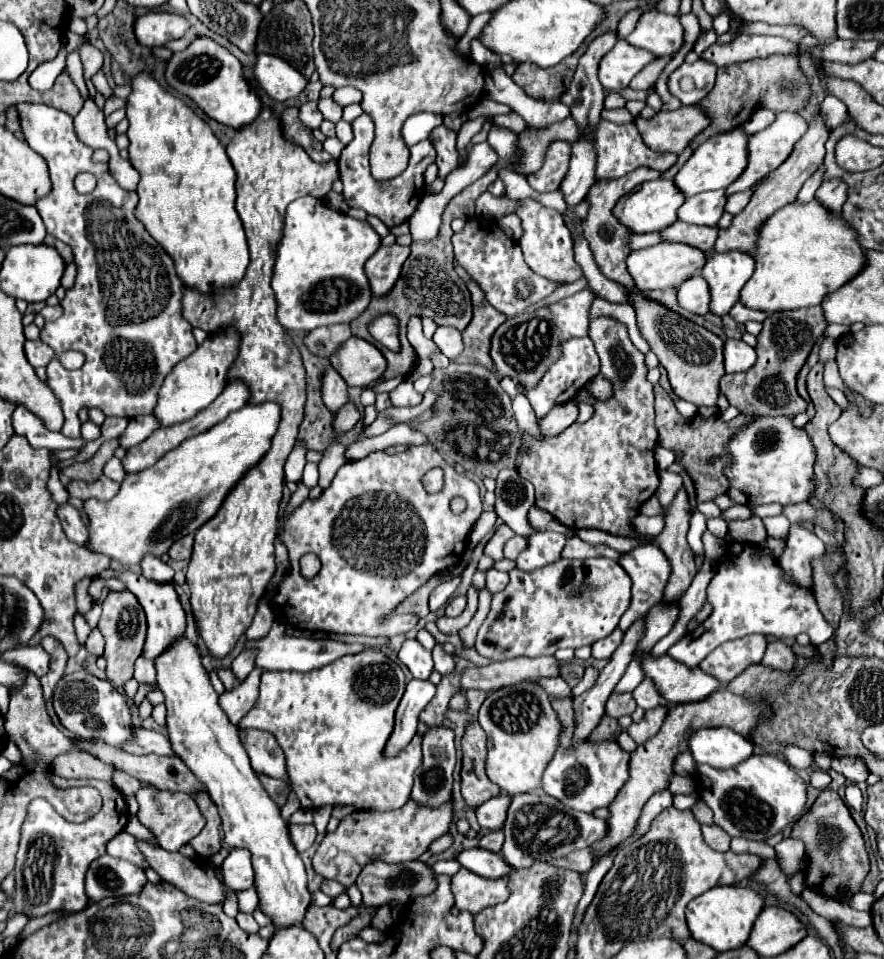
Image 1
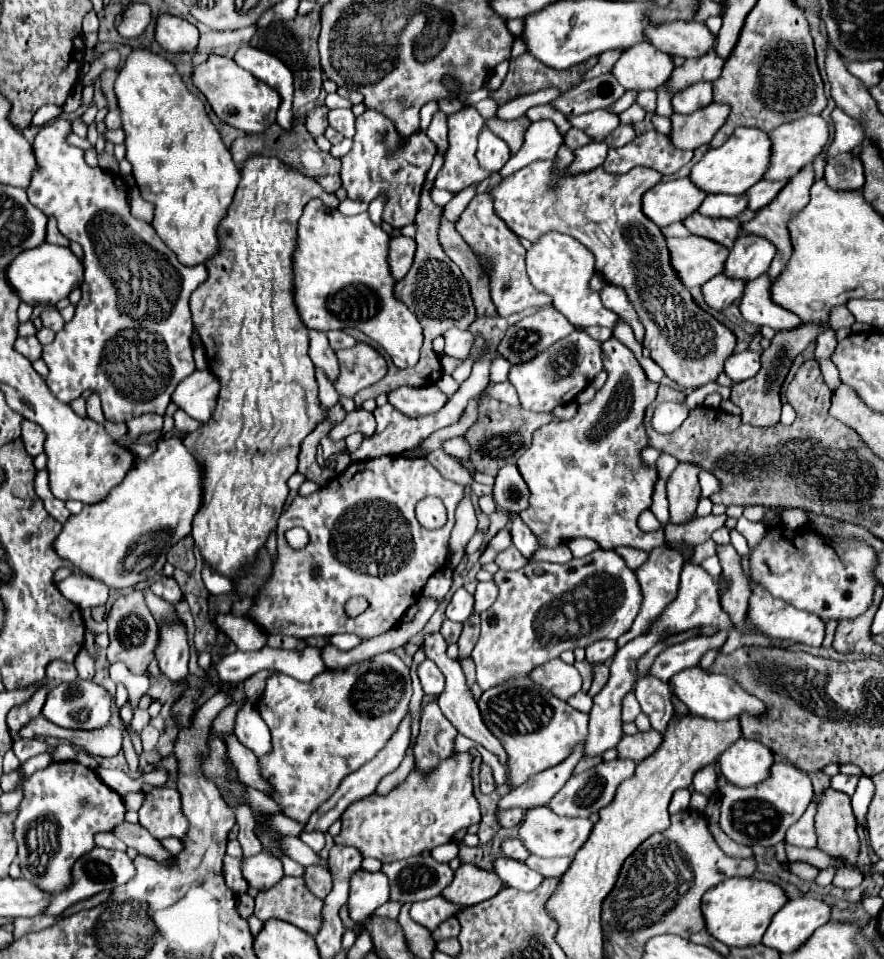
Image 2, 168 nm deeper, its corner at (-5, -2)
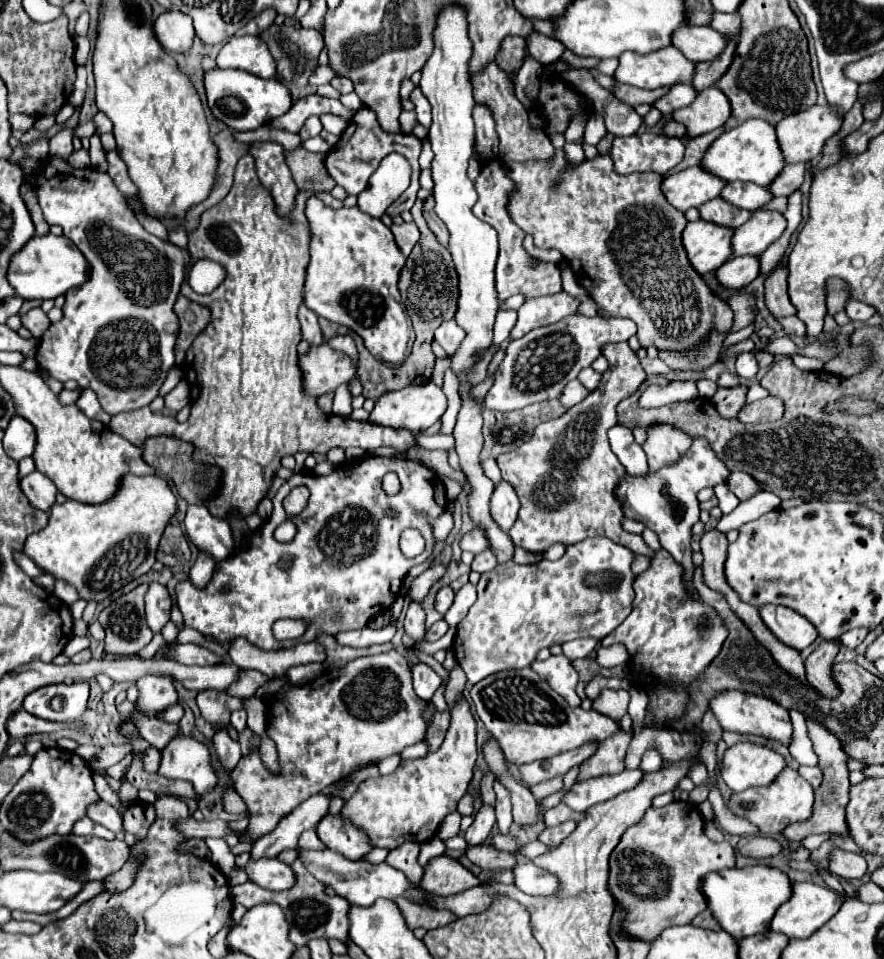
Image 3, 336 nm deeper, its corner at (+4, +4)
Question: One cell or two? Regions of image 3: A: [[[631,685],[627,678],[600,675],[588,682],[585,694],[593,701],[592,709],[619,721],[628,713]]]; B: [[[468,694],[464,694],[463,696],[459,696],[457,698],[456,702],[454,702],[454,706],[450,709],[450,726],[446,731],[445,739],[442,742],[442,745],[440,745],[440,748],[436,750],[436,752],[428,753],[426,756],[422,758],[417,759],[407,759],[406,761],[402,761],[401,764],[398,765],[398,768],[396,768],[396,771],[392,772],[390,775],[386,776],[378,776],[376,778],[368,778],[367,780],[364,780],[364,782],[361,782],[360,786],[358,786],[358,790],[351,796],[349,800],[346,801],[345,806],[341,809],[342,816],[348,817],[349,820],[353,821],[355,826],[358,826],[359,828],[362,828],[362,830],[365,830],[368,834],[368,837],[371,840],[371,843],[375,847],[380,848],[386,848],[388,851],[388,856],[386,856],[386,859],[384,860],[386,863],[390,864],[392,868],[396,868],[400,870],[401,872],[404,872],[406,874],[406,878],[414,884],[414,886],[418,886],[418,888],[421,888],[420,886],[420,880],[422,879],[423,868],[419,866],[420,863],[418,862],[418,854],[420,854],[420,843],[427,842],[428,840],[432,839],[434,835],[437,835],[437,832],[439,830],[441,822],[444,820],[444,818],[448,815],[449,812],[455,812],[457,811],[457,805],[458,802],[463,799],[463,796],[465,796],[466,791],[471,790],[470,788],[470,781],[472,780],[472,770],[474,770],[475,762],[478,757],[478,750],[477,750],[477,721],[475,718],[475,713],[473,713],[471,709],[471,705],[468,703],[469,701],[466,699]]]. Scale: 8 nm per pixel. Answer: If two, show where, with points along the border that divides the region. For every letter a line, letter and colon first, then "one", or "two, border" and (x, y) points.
A: two, border (628, 691), (621, 688), (604, 688), (593, 701)
B: two, border (419, 843), (408, 839), (388, 851)

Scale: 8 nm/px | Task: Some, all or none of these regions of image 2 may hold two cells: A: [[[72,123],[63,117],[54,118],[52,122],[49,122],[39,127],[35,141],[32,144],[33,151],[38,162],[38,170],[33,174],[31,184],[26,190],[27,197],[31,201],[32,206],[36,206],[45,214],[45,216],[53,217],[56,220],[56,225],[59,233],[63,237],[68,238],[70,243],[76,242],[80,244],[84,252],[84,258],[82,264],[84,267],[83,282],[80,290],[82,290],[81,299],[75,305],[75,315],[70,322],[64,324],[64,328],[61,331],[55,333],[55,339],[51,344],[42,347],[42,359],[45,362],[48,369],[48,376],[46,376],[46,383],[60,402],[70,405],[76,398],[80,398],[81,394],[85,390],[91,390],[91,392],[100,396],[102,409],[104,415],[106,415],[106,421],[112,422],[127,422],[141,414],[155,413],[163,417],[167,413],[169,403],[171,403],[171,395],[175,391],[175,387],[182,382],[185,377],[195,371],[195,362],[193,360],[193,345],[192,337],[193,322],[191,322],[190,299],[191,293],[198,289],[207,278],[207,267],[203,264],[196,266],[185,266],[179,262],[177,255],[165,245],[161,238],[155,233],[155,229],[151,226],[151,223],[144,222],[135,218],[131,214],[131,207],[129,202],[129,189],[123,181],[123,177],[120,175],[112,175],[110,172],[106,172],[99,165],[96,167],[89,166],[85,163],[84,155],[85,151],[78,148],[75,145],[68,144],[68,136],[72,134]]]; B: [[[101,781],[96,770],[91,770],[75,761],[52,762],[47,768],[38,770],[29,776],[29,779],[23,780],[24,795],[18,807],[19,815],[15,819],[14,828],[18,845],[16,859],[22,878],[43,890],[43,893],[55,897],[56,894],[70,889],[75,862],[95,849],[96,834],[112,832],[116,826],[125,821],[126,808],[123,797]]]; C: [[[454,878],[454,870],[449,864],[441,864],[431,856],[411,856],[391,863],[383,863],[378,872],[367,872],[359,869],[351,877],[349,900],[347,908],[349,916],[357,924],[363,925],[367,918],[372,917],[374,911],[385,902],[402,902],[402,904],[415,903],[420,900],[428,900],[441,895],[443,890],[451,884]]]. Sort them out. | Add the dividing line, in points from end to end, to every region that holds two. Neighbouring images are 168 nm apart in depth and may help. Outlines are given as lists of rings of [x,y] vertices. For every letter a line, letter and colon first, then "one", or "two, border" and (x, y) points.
A: one
B: one
C: two, border (380, 870), (388, 882), (389, 900)

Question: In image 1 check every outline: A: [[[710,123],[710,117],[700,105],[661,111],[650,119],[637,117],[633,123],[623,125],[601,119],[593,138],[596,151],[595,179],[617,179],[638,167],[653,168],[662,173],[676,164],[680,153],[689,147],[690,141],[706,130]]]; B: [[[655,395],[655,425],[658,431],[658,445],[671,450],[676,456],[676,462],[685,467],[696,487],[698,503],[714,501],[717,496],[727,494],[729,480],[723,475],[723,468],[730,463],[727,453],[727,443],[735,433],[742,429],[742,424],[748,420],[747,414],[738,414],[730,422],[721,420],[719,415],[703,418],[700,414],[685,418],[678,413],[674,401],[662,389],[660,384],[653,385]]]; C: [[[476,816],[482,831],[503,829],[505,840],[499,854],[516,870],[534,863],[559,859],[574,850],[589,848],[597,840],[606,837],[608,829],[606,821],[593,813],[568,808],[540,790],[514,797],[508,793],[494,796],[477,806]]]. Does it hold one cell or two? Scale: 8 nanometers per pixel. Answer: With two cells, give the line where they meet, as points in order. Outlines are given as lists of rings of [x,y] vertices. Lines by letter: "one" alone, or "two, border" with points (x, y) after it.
A: two, border (633, 122), (643, 141), (651, 149), (659, 152), (671, 151), (679, 154)
B: one
C: two, border (512, 797), (502, 824), (503, 828)

